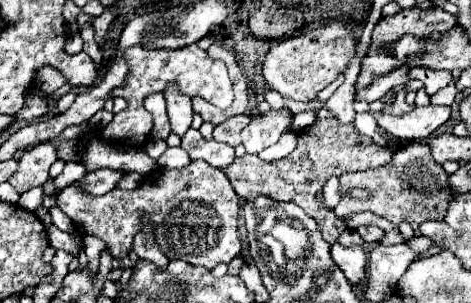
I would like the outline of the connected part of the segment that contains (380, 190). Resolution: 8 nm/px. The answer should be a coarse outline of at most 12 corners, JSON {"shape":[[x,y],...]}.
{"shape":[[409,143],[381,169],[345,173],[339,217],[371,211],[395,225],[443,221],[449,175]]}

